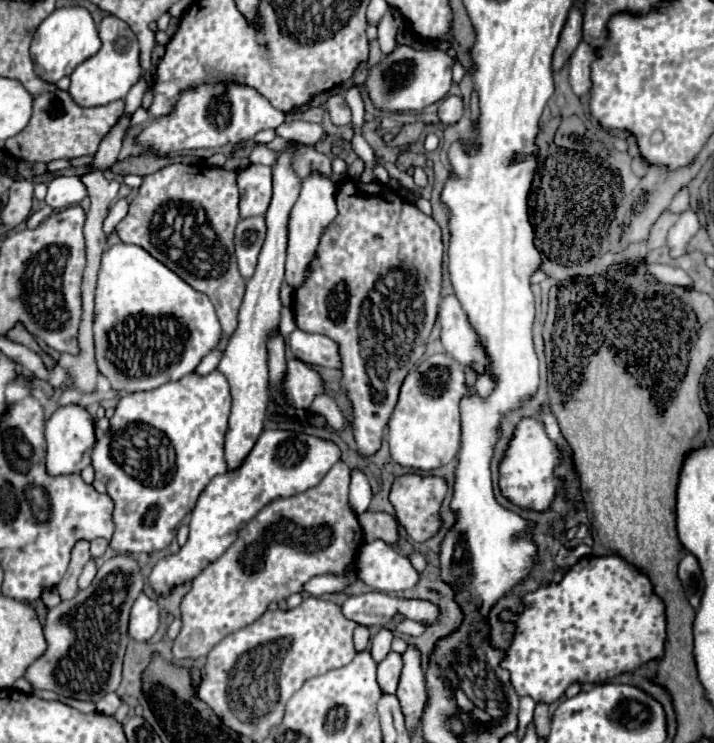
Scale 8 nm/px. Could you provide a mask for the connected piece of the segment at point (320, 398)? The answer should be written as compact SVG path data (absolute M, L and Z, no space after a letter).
M318 394L318 396L314 398L314 402L312 402L310 408L312 408L314 412L322 414L334 430L342 430L342 428L344 428L344 424L346 424L346 422L344 422L344 416L342 416L340 408L336 406L336 402L334 402L328 394Z

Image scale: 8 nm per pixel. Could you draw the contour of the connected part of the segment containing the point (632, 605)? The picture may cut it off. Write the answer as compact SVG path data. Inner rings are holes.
M586 556L562 578L562 582L526 594L524 602L526 610L520 616L502 612L502 618L516 622L518 628L502 662L512 674L512 684L518 696L528 694L536 702L552 704L572 682L604 682L662 656L666 638L662 600L652 592L648 576L620 556Z

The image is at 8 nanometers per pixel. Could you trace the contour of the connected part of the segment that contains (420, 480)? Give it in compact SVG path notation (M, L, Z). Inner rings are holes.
M406 474L394 480L392 492L390 492L390 502L396 508L396 516L400 524L406 528L408 536L416 542L424 542L432 538L440 530L440 518L438 510L442 506L442 500L448 492L448 486L444 478L438 476L420 476L420 474Z

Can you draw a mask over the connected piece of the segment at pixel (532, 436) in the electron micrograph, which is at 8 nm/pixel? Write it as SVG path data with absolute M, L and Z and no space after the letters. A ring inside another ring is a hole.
M526 418L518 424L514 440L510 442L510 448L506 452L506 458L500 464L500 488L502 494L514 502L516 506L522 508L530 508L530 510L546 510L554 496L556 496L556 488L558 488L558 480L554 478L554 468L558 464L558 456L554 450L554 444L546 438L544 432L544 424L534 420L534 418Z

